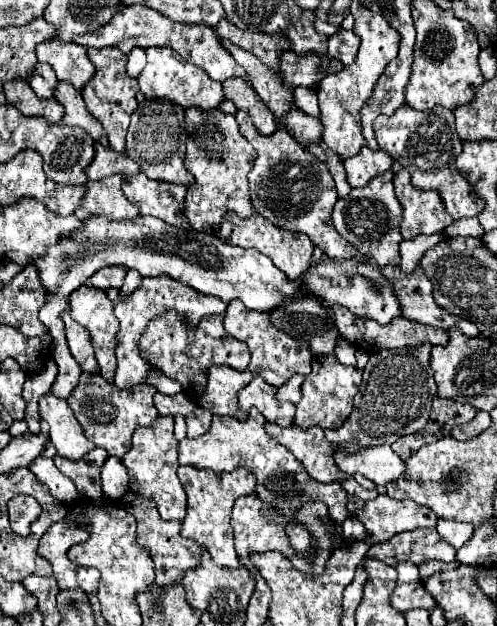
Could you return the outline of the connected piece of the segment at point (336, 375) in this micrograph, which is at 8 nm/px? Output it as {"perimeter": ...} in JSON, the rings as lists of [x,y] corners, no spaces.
{"perimeter":[[[315,358],[311,374],[305,376],[305,382],[301,384],[301,400],[295,406],[295,418],[293,424],[299,428],[309,426],[321,426],[321,428],[339,428],[345,418],[351,414],[353,398],[359,392],[361,384],[361,372],[353,366],[341,364],[337,358]]]}

